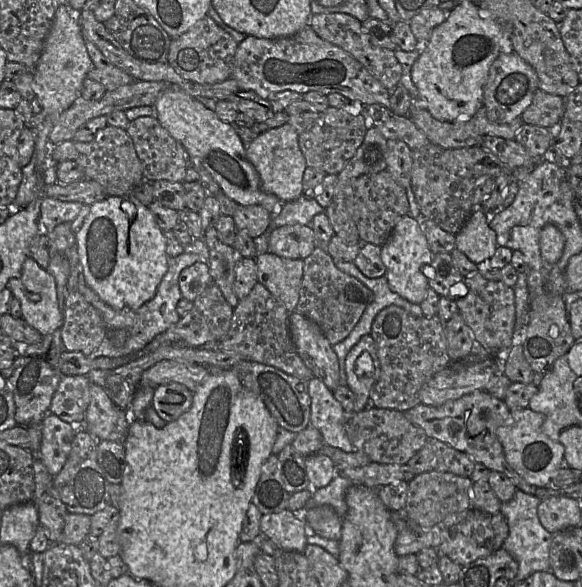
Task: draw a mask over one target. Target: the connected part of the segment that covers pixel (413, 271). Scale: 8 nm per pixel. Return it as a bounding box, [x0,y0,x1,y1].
[381,214,434,305]

